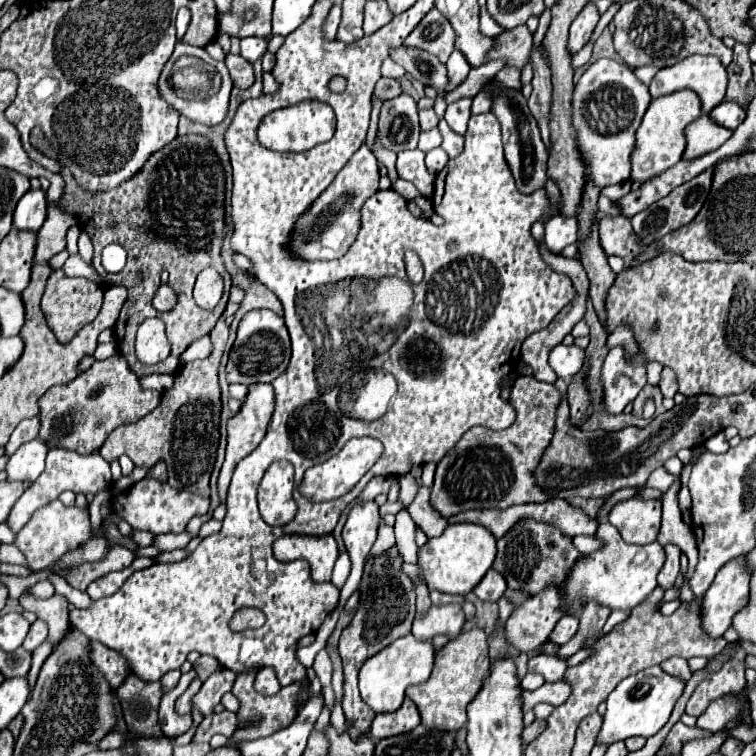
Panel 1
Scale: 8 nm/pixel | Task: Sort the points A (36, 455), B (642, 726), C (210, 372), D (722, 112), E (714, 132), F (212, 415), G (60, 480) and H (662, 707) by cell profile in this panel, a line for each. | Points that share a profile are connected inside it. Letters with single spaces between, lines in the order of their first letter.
A
B H
C F
D
E
G

